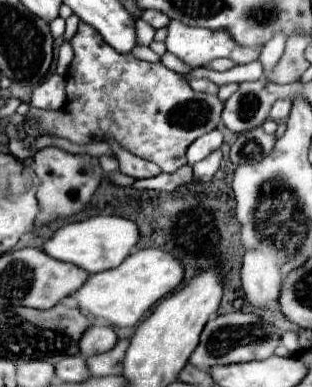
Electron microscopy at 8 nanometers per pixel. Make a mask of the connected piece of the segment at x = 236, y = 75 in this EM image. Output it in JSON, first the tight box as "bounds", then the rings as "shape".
{"bounds":[183,61,263,85],"shape":[[[257,61],[249,63],[249,65],[237,65],[225,73],[219,73],[219,71],[209,71],[209,69],[194,69],[189,75],[184,75],[183,78],[190,82],[194,78],[207,78],[211,79],[213,83],[217,85],[223,85],[223,83],[243,83],[243,81],[257,81],[259,77],[263,75],[263,65],[259,65]]]}

